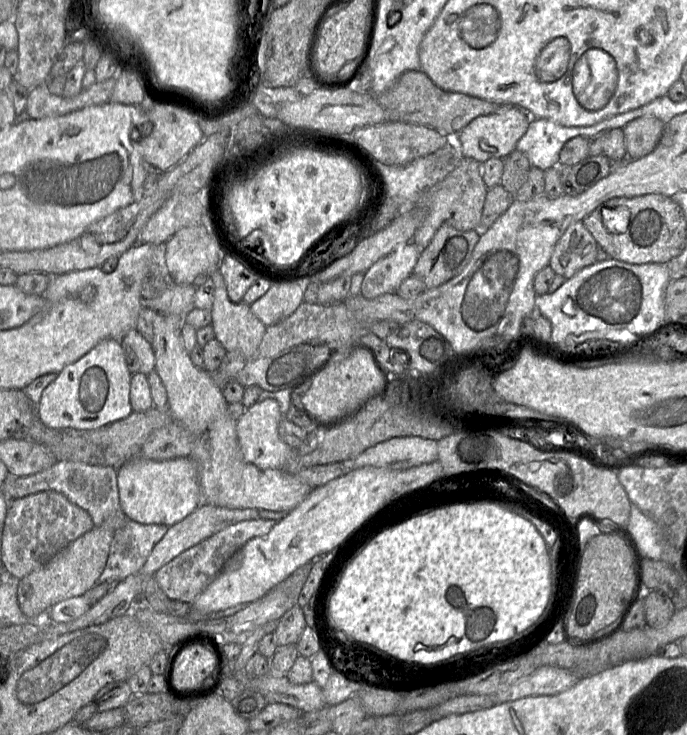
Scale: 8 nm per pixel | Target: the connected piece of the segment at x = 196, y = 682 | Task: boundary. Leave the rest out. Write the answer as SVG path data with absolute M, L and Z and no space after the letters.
M188 641L178 650L170 668L170 678L178 688L200 686L211 674L215 656L211 649L200 642Z

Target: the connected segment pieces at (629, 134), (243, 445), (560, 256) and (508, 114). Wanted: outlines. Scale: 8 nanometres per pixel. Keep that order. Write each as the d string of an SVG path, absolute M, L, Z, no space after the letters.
M644 116L627 123L623 128L628 159L638 159L651 153L663 134L665 124L658 118Z
M275 400L256 402L236 422L238 444L247 463L260 469L283 470L292 459L294 450L289 448L280 434L280 423L283 416Z
M582 221L568 226L554 246L549 266L565 279L596 262L597 242Z
M500 106L491 114L479 116L463 128L456 137L459 154L484 163L490 158L504 158L516 149L516 144L526 133L532 117L517 106Z

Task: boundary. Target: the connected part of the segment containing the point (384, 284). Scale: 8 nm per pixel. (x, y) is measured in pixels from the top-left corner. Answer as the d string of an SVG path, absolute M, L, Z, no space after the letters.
M411 241L379 259L365 272L361 295L374 299L395 293L400 284L412 275L419 256L419 249Z

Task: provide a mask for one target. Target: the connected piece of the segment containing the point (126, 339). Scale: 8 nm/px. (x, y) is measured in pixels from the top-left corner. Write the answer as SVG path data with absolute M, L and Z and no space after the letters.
M137 329L130 330L120 339L127 366L132 375L149 375L155 370L155 355L151 344Z

